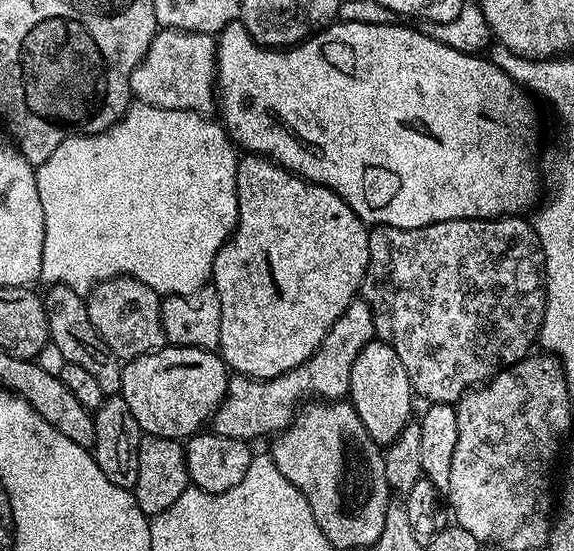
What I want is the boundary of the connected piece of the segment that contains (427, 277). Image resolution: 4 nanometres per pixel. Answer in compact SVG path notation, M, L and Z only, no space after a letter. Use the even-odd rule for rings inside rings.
M499 216L497 218L453 218L452 220L444 220L443 222L433 222L427 226L420 228L396 228L395 226L380 226L375 225L370 230L370 239L368 240L368 268L366 269L365 276L362 277L362 284L360 287L360 298L366 302L368 308L371 309L372 316L374 317L374 333L377 341L386 342L396 352L396 356L400 356L400 364L404 364L404 368L408 372L408 380L410 381L413 393L418 394L422 398L426 398L427 403L431 402L448 402L451 404L457 403L458 399L466 393L468 388L473 388L489 379L495 373L496 365L502 358L501 365L503 367L515 365L516 359L519 356L526 356L531 353L532 347L535 345L536 339L539 337L542 329L542 317L544 316L544 308L546 307L546 288L544 285L544 263L542 260L542 245L536 236L533 225L529 221L526 222L522 216Z

